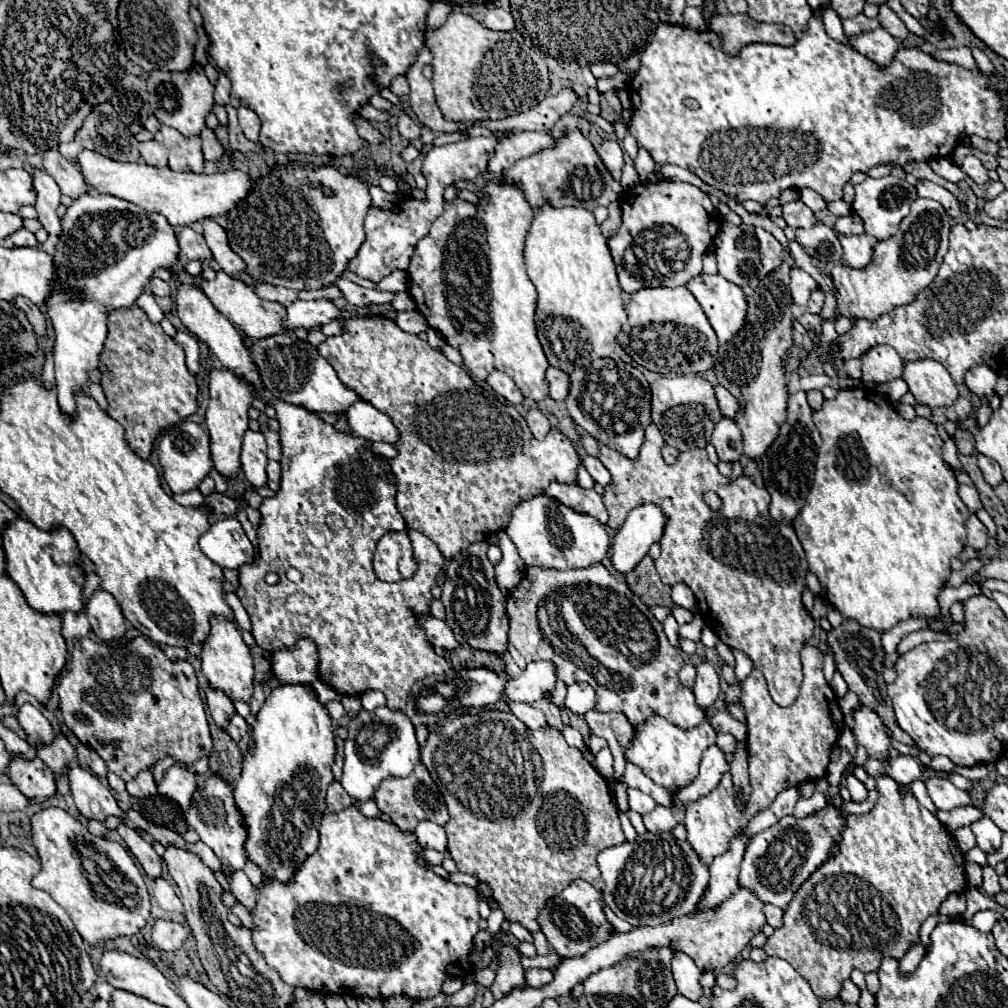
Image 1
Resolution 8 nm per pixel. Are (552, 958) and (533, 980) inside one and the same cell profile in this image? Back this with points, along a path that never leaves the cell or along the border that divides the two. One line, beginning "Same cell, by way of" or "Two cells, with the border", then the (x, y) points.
Two cells, with the border (525, 969), (535, 967), (538, 969), (551, 969), (552, 971), (554, 971)

